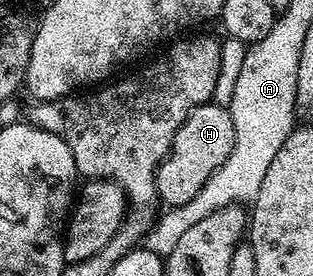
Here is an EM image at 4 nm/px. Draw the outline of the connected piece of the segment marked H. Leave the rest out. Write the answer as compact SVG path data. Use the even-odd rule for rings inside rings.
M207 103L196 107L184 119L180 131L176 131L176 139L172 139L172 147L168 155L160 163L154 182L158 188L158 200L163 206L173 207L189 203L200 195L200 189L208 179L232 155L232 147L236 143L236 127L232 127L232 115L229 108L215 103Z

